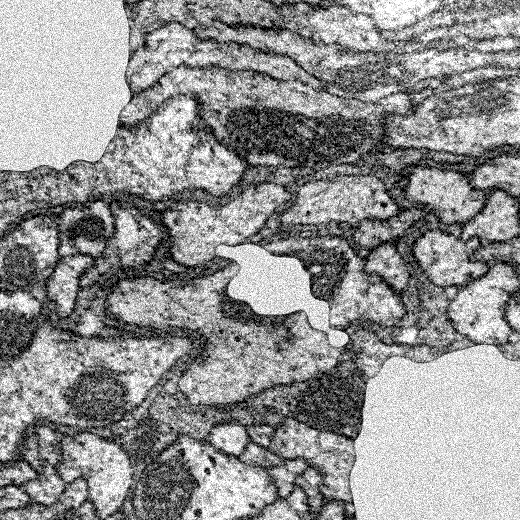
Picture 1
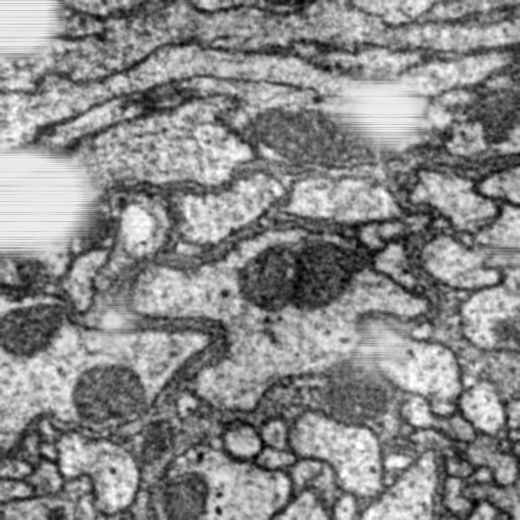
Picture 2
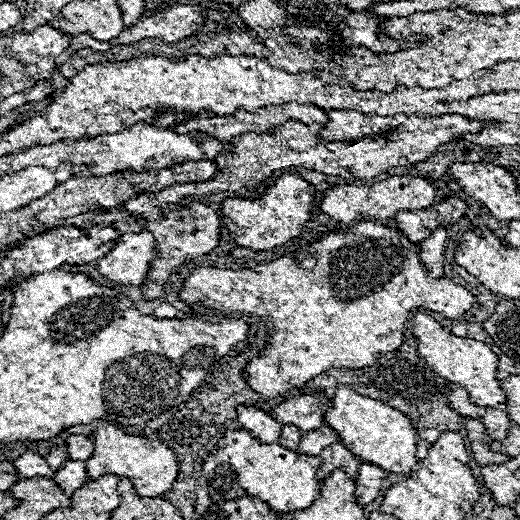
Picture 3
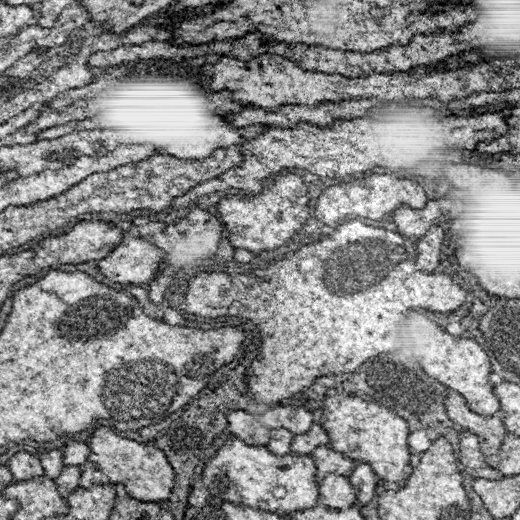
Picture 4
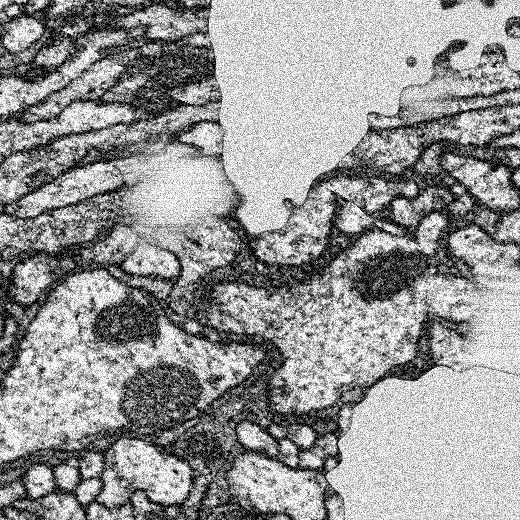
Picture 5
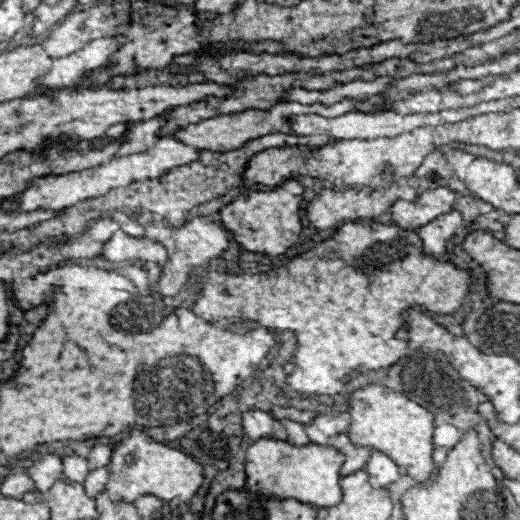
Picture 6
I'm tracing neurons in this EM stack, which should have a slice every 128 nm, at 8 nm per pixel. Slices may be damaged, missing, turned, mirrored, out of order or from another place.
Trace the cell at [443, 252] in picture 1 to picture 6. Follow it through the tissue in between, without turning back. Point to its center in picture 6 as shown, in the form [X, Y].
[507, 270]

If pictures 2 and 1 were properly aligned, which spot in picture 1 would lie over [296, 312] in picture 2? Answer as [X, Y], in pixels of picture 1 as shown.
[291, 322]

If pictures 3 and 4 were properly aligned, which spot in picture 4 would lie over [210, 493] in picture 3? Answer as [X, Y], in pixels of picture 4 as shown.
[200, 502]

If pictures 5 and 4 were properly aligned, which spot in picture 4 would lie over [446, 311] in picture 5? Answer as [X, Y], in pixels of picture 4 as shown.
[435, 303]

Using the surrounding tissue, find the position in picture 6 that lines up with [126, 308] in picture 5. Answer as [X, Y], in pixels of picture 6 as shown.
[128, 305]

